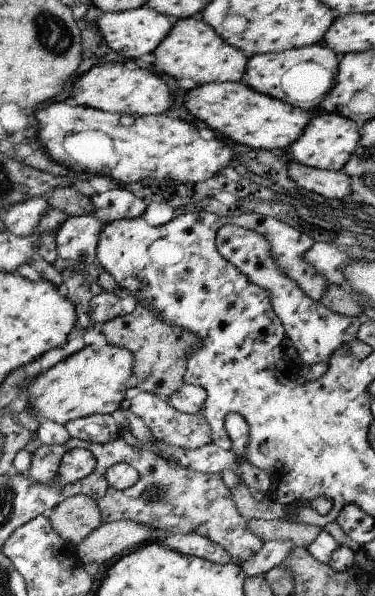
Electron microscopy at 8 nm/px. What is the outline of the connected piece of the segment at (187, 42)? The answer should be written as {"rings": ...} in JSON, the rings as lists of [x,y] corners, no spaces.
{"rings":[[[198,16],[174,20],[174,28],[153,50],[156,57],[152,68],[172,78],[190,78],[196,84],[240,82],[250,60],[243,50],[224,42],[224,39]]]}

